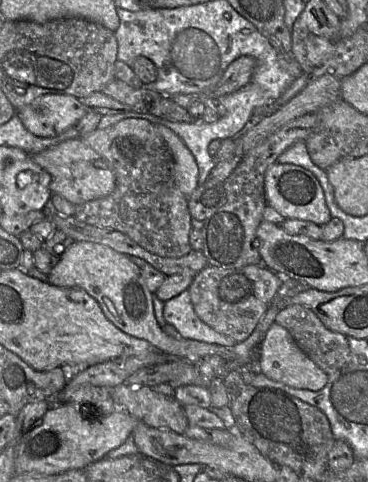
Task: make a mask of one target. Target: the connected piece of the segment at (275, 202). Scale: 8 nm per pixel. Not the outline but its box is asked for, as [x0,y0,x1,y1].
[265,163,331,226]

